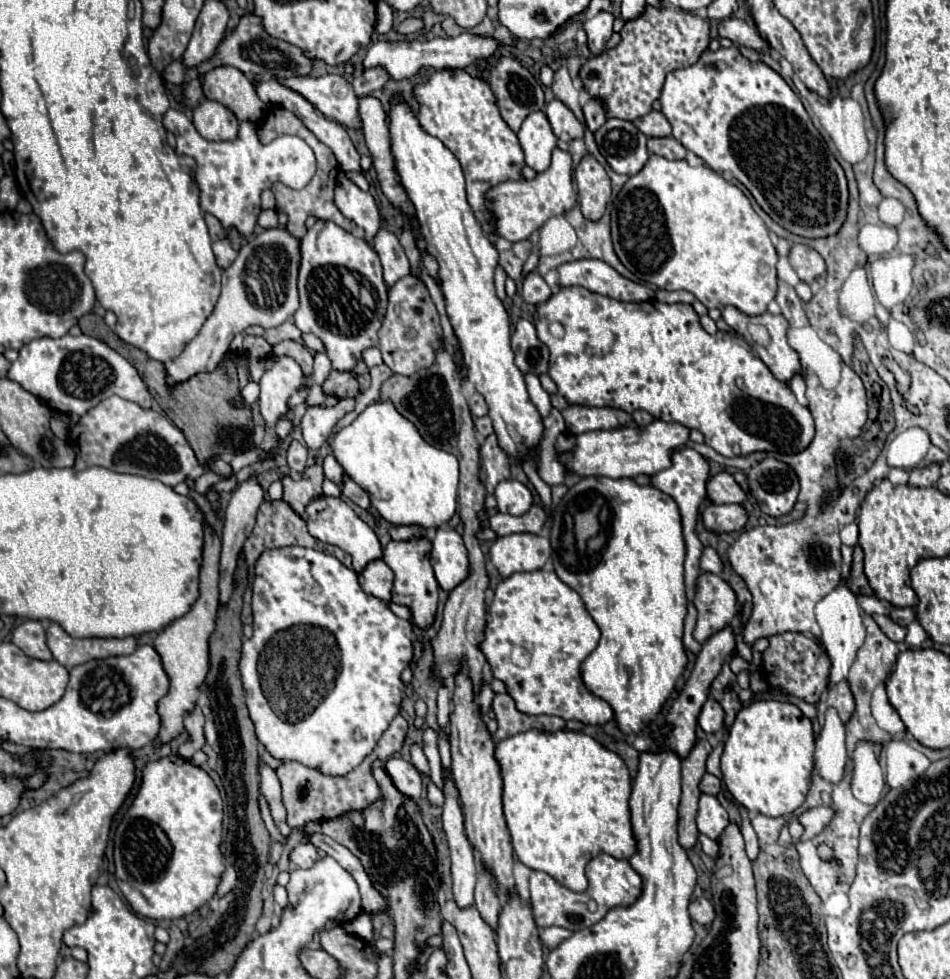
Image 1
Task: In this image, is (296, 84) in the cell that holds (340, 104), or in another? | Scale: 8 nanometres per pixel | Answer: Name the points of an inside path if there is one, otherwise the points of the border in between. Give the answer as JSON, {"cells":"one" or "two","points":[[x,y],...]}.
{"cells":"one","points":[[330,101]]}

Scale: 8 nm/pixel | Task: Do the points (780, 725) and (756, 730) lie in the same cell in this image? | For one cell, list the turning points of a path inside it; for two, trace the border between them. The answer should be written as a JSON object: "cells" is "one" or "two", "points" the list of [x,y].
{"cells":"one","points":[[769,722]]}

